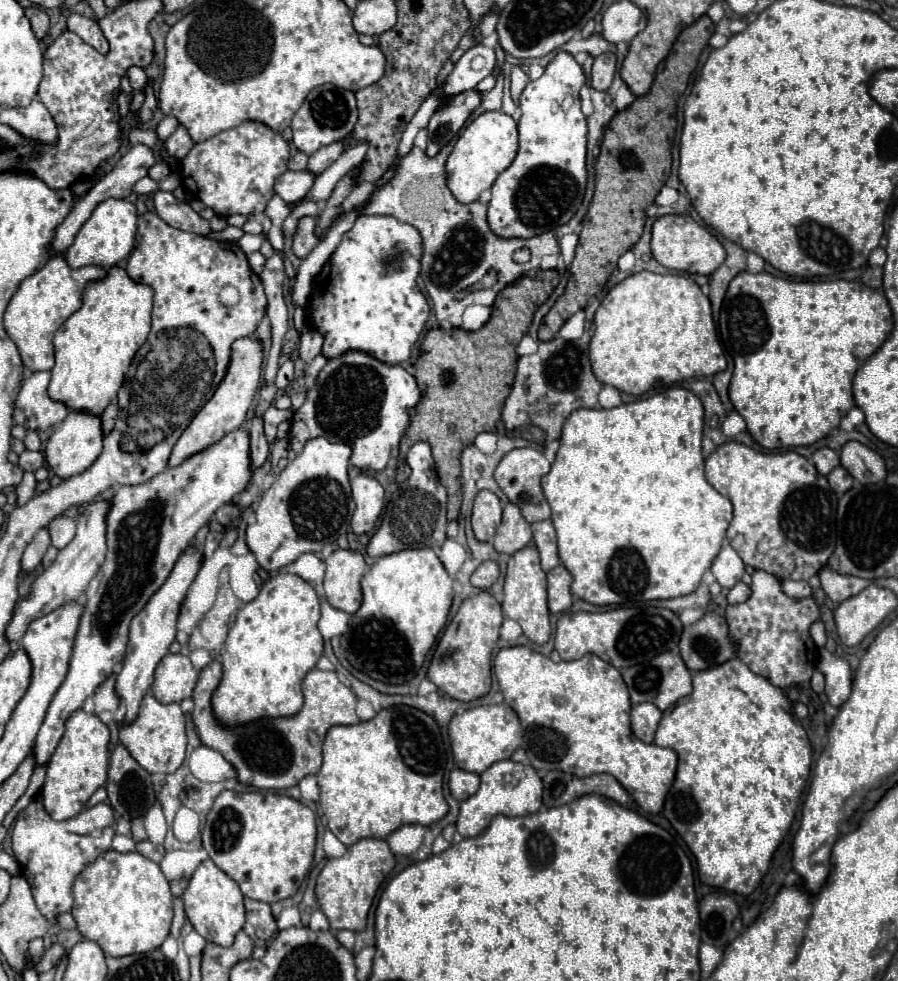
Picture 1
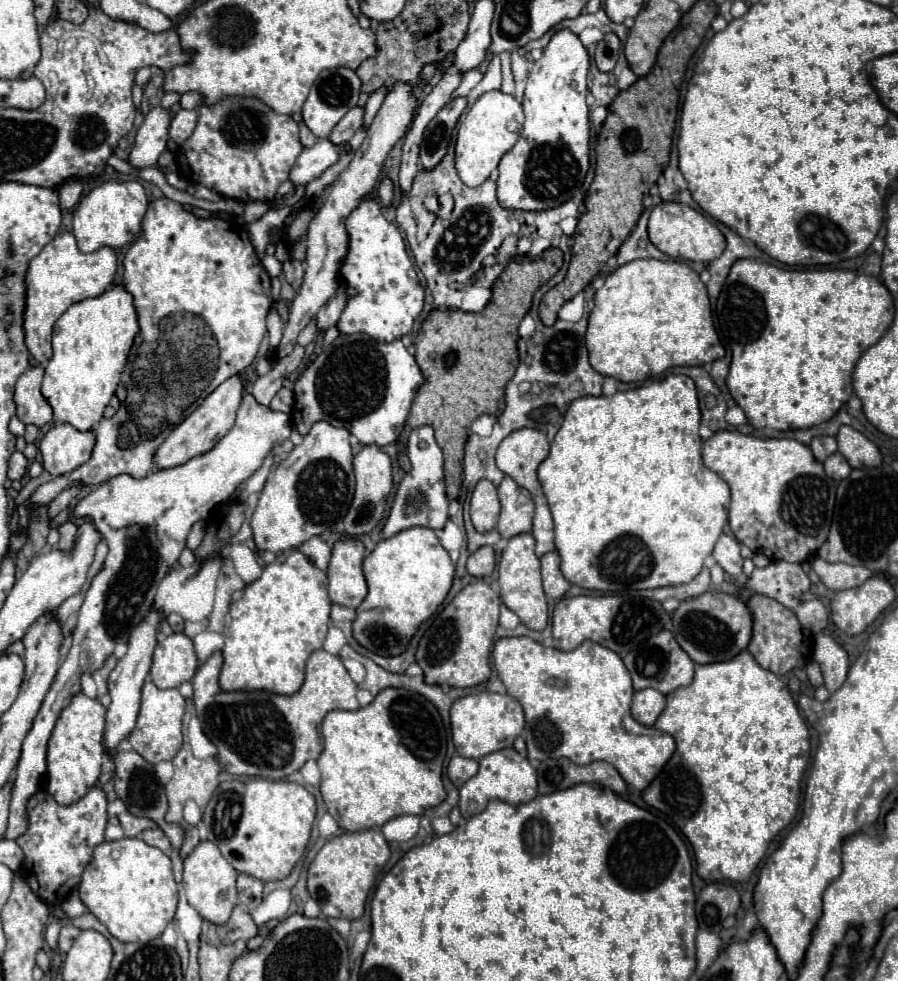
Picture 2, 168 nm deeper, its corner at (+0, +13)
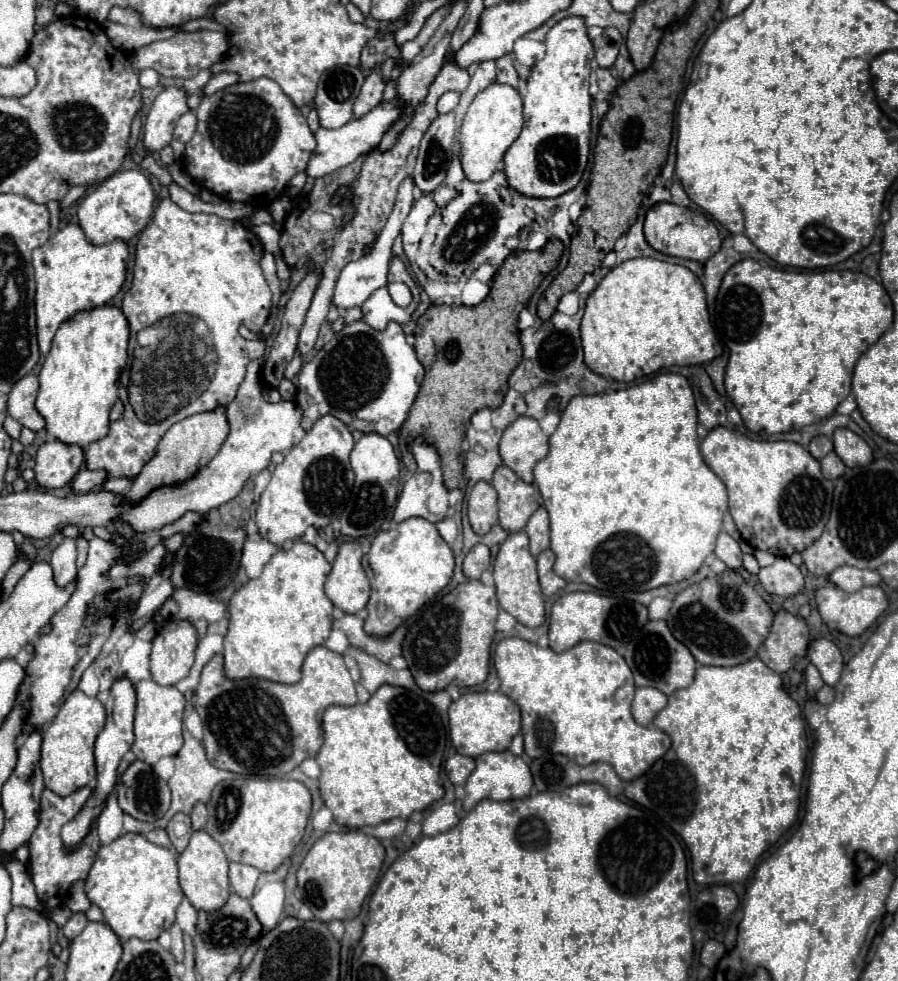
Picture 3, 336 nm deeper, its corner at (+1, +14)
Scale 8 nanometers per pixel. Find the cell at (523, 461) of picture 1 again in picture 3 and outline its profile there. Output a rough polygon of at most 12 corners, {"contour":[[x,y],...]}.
{"contour":[[518,416],[500,456],[524,482],[548,454],[538,420]]}

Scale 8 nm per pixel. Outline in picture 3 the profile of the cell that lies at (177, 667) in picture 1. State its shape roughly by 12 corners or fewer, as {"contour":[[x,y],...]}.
{"contour":[[168,620],[152,640],[150,672],[174,686],[194,664],[196,628]]}

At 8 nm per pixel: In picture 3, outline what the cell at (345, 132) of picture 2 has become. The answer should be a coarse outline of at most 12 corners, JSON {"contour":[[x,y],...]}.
{"contour":[[372,70],[354,102],[354,116],[382,100],[386,80]]}

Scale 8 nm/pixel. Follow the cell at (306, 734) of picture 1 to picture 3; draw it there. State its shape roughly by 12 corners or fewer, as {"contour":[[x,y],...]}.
{"contour":[[326,646],[296,684],[202,670],[206,758],[282,778],[322,746],[330,704],[354,706],[360,668]]}

